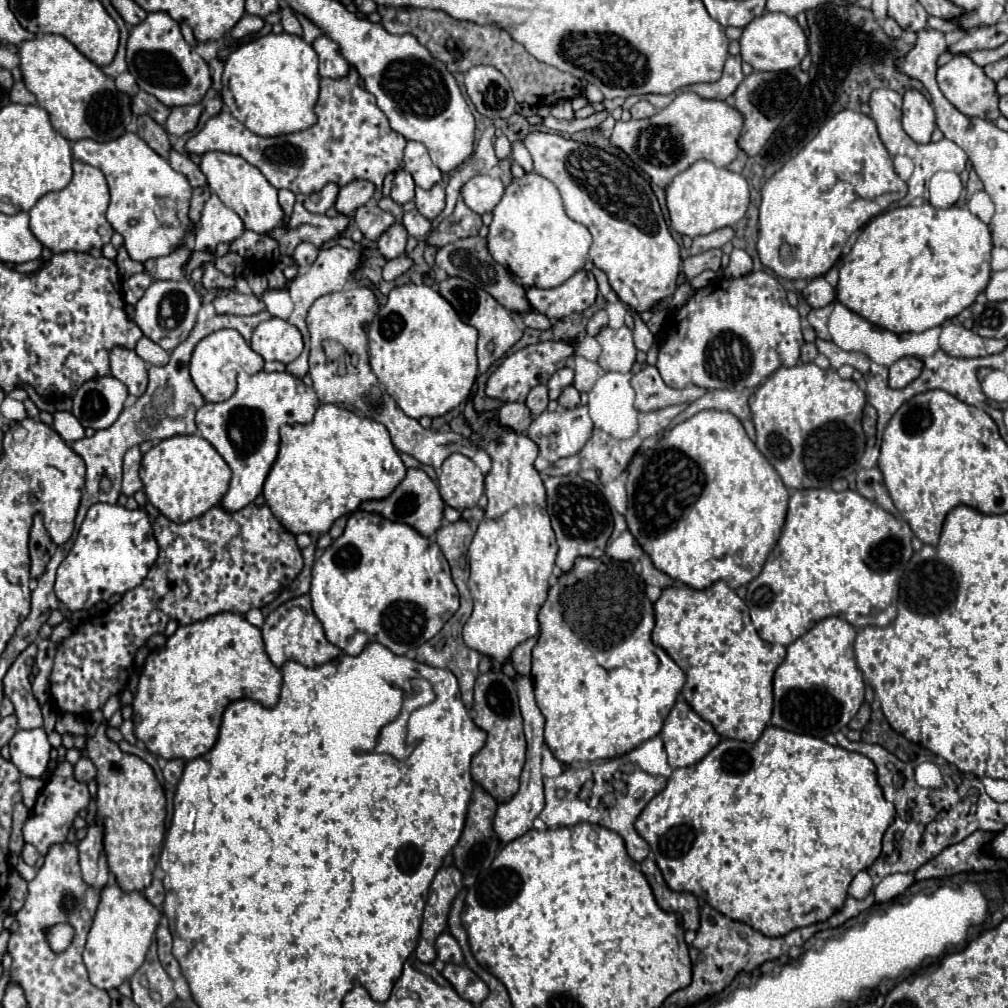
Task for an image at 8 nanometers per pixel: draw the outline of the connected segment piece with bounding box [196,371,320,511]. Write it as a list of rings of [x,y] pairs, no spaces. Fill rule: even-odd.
[[[238,373],[236,393],[220,403],[206,403],[196,413],[196,425],[200,435],[212,443],[212,447],[224,457],[232,469],[230,489],[222,499],[222,507],[238,511],[250,505],[260,493],[278,455],[278,429],[284,423],[310,423],[320,401],[312,387],[306,387],[302,379],[290,373],[266,373],[248,375]]]

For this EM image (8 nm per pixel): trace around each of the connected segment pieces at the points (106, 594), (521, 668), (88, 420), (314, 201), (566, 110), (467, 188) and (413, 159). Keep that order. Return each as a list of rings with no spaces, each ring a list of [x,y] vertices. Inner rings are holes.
[[[96,503],[78,531],[72,551],[58,567],[56,597],[68,605],[70,611],[90,609],[100,601],[108,601],[116,593],[126,593],[138,587],[152,563],[158,557],[158,545],[152,533],[152,523],[142,509],[130,511],[120,505]]]
[[[530,637],[524,643],[516,645],[516,649],[512,651],[510,659],[512,659],[512,665],[518,675],[530,675],[530,651],[532,651],[534,643],[536,643],[536,639]]]
[[[108,375],[90,379],[76,391],[72,413],[82,423],[82,427],[106,429],[124,409],[126,397],[128,389],[116,377]]]
[[[328,183],[328,185],[324,185],[324,189],[308,195],[304,201],[304,207],[312,213],[326,213],[336,203],[338,191],[340,191],[340,187],[336,183]]]
[[[558,101],[556,105],[552,105],[552,115],[556,119],[574,119],[574,111],[570,107],[570,101]]]
[[[476,175],[462,187],[464,203],[478,215],[492,211],[502,195],[504,195],[502,181],[492,179],[488,175]]]
[[[408,141],[404,149],[404,171],[408,171],[422,189],[430,189],[434,183],[442,181],[440,169],[430,161],[426,147],[418,141]]]

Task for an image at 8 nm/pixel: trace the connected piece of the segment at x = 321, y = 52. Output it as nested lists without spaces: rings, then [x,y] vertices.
[[[320,35],[312,43],[314,51],[320,57],[320,77],[330,77],[330,79],[342,79],[348,75],[350,65],[348,61],[340,55],[340,47],[326,35]]]

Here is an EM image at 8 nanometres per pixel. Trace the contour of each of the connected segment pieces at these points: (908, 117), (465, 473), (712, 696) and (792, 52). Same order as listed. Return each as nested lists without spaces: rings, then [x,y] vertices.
[[[908,89],[908,93],[904,93],[902,127],[916,143],[928,143],[936,127],[934,109],[930,101],[916,89]]]
[[[454,453],[444,461],[440,471],[442,475],[438,475],[438,485],[442,483],[440,495],[444,503],[458,511],[476,507],[480,495],[484,493],[484,475],[474,461]]]
[[[724,581],[712,583],[708,589],[692,589],[688,585],[672,585],[662,589],[662,595],[654,603],[656,625],[652,631],[652,643],[660,645],[678,667],[686,673],[682,697],[708,721],[720,737],[738,741],[756,741],[772,715],[772,677],[776,667],[786,657],[784,645],[772,645],[758,637],[752,627],[749,609],[744,599],[736,595]]]
[[[766,11],[760,17],[754,17],[744,29],[740,37],[740,57],[750,63],[754,71],[786,71],[800,65],[804,55],[808,53],[808,43],[802,27],[796,19],[784,13]]]

